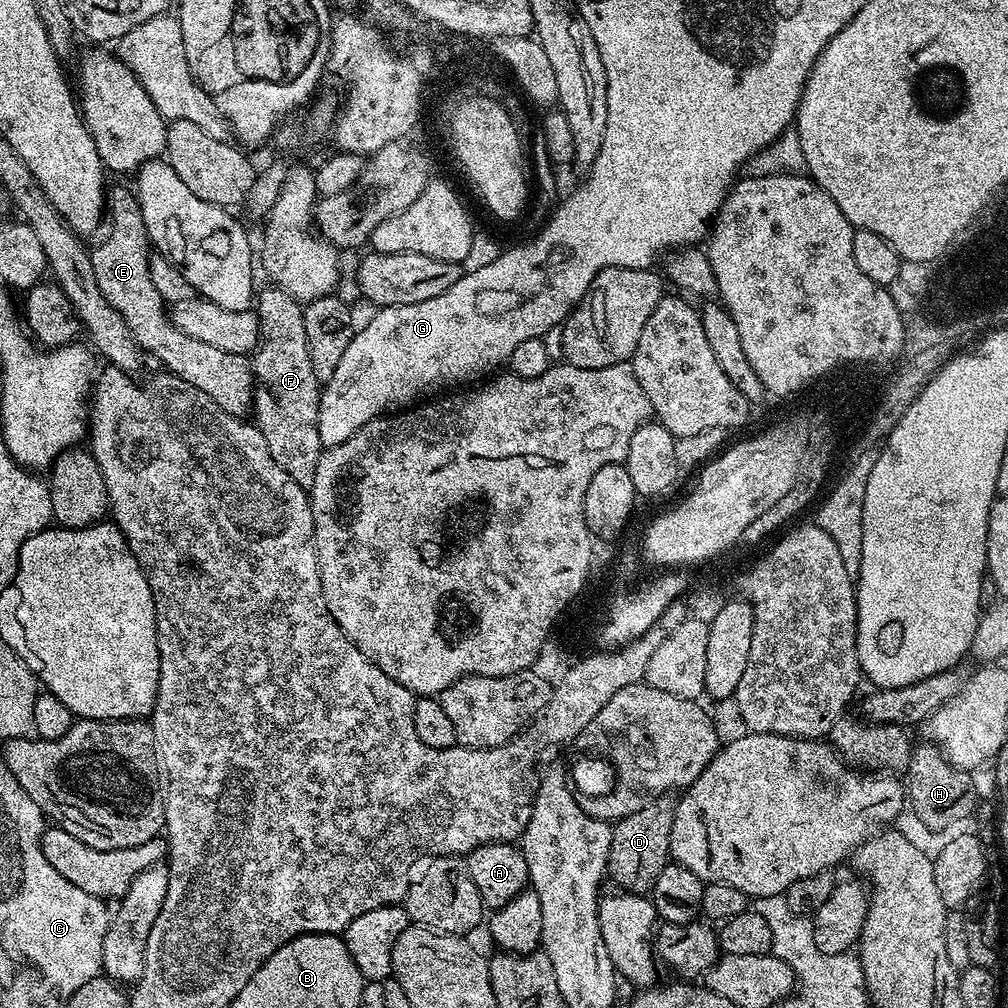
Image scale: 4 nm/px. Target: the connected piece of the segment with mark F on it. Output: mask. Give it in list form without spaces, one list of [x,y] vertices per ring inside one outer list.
[[[281,288],[259,289],[254,304],[260,319],[260,343],[251,357],[254,373],[254,423],[266,438],[270,458],[286,470],[290,478],[311,482],[318,470],[322,445],[318,434],[318,406],[322,381],[310,366],[310,346],[306,346],[306,322],[301,301]]]

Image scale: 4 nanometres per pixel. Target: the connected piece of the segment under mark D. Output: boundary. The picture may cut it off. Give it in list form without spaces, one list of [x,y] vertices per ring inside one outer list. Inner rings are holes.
[[[665,794],[642,806],[642,810],[630,814],[625,820],[615,821],[607,871],[610,880],[616,883],[613,885],[619,886],[625,892],[651,893],[654,882],[658,882],[658,874],[662,874],[662,870],[670,862],[670,826],[674,826],[675,813],[676,800],[671,795]]]

